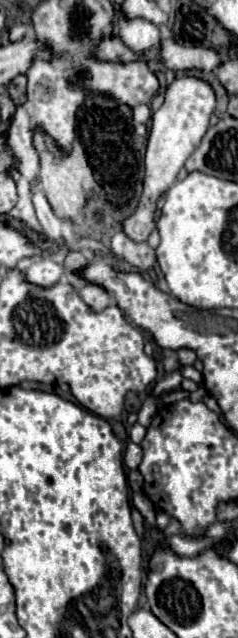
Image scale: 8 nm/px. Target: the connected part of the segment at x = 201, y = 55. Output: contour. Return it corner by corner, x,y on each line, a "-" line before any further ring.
163,40
161,44
161,54
159,58
147,60
149,68
155,70
173,70
173,72
183,72
183,70
215,70
217,64
221,64
219,56
213,50
207,48
197,48
197,46
179,46
173,40

